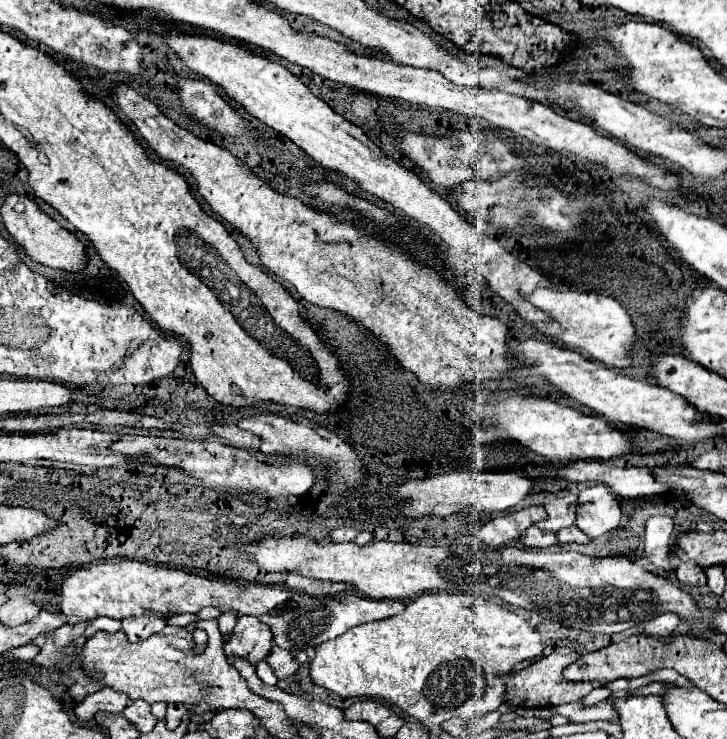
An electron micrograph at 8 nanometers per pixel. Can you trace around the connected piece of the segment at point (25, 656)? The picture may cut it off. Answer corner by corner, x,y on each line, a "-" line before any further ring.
29,643
27,645
23,645
23,647
17,647
17,649
9,649
7,653
9,655
13,655
13,657
17,657
17,659
21,659
21,661
31,661
37,653
39,653
39,645
33,645
33,643

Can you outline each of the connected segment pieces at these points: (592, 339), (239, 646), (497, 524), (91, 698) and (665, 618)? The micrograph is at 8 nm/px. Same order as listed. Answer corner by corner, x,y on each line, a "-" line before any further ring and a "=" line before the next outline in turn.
535,289
531,295
525,297
535,307
549,313
549,323
533,323
533,327
549,333
551,337
559,339
569,349
579,349
589,353
587,357
599,361
609,367
631,367
633,345
637,341
637,331
627,315
627,311
619,305
613,297
603,297
597,293
583,293
583,291
553,291
553,289
=
243,617
237,621
233,629
233,637
229,643
225,643
223,651
227,659
241,657
247,659
253,667
259,661
265,661
273,647
273,633
267,623
261,623
255,617
=
541,505
527,507
521,511
513,511
513,513
505,513
505,515
499,515
495,519
487,521
479,529
479,537
489,549
497,549
509,541
519,539
527,527
531,527
533,523
543,521
543,519
547,519
547,513
=
105,687
93,695
87,695
77,707
75,717
77,721
85,723
91,721
97,711
109,711
109,713
121,713
129,705
129,697
121,691
115,691
111,687
=
663,613
663,615
647,621
645,629
647,629
649,635
659,635
659,637
667,639
667,637
671,637
675,633
675,629
677,629
679,623
681,623
679,615
675,615
675,613

